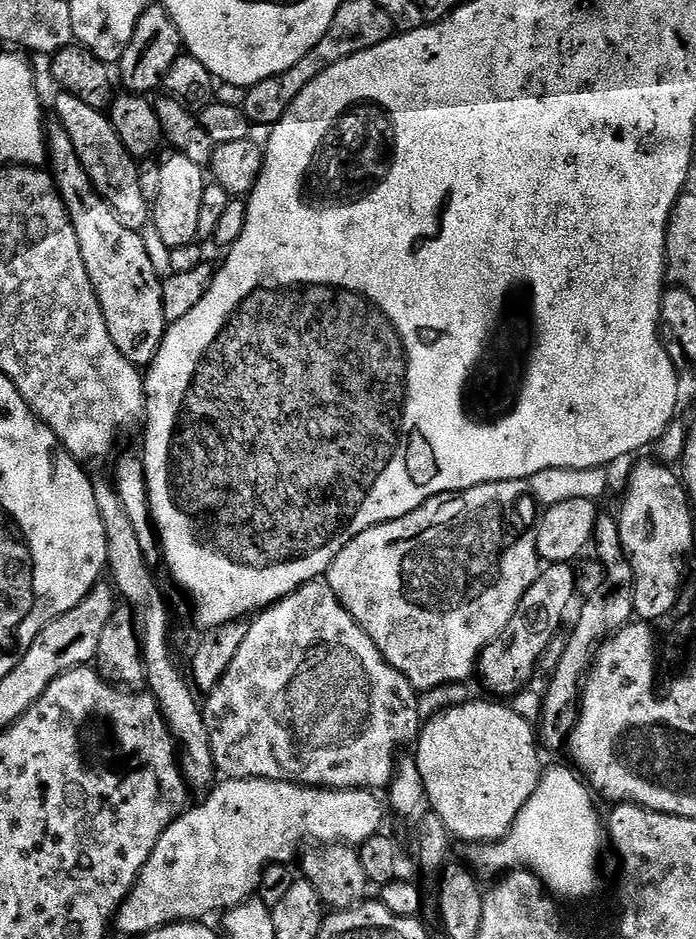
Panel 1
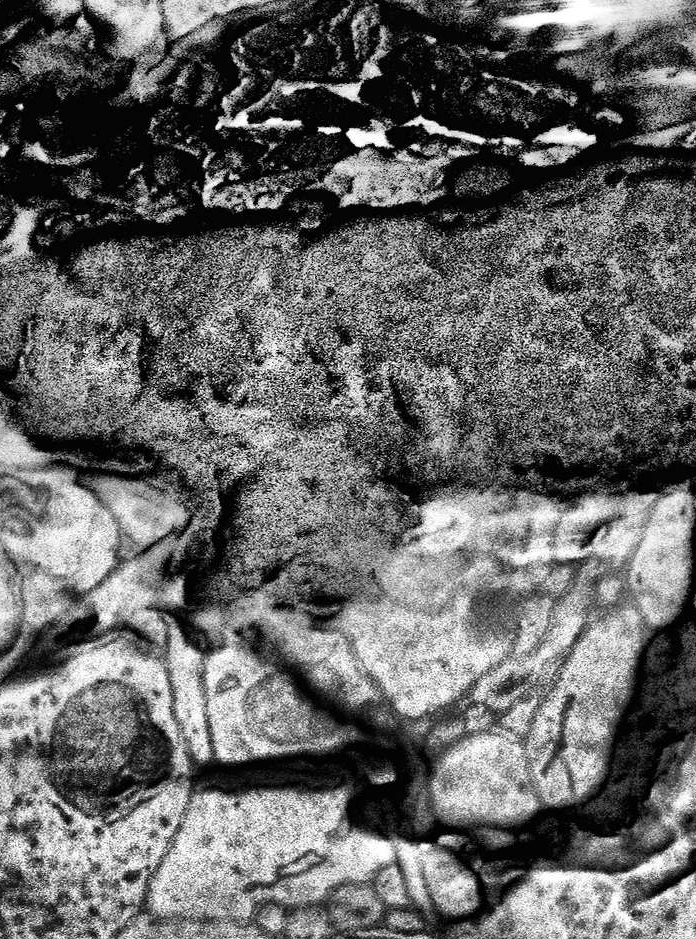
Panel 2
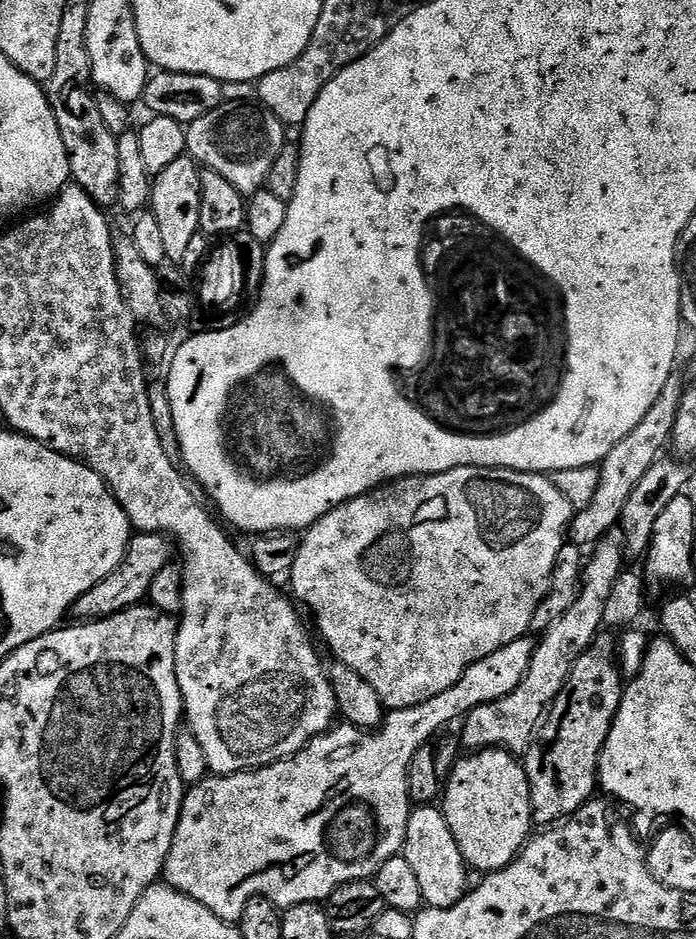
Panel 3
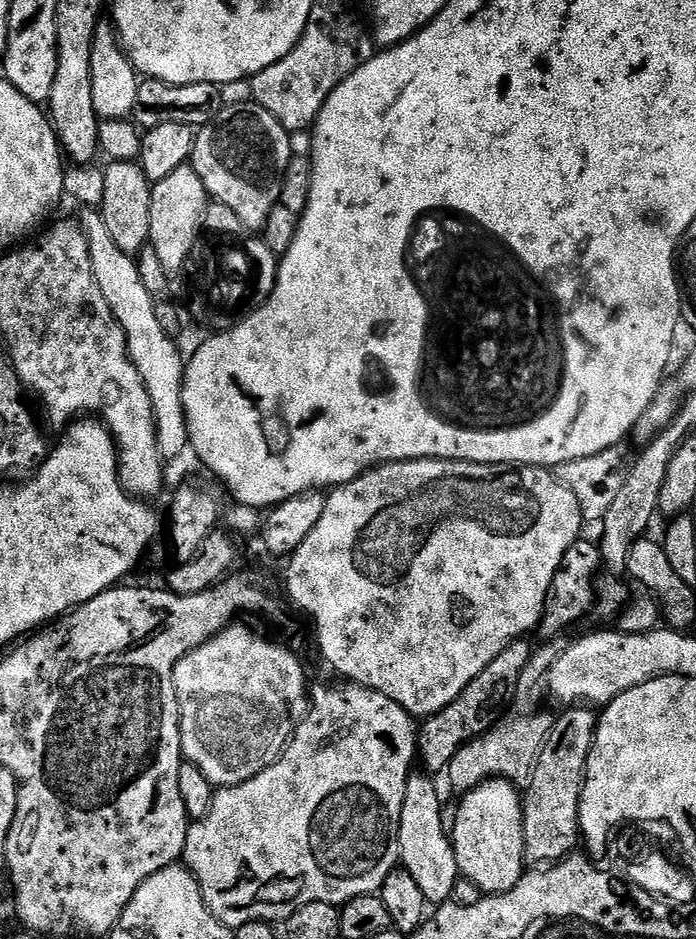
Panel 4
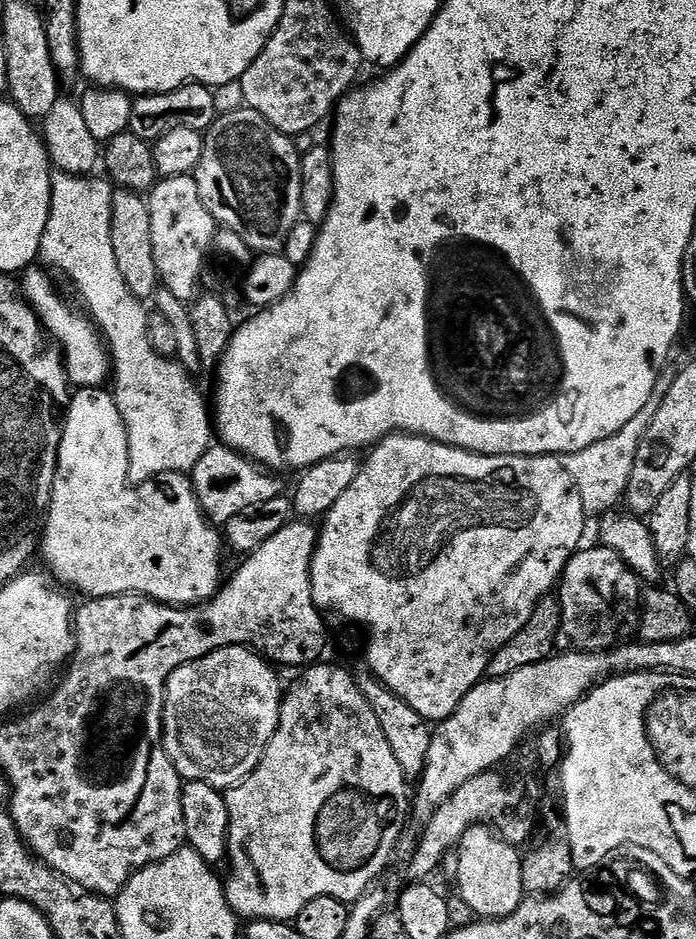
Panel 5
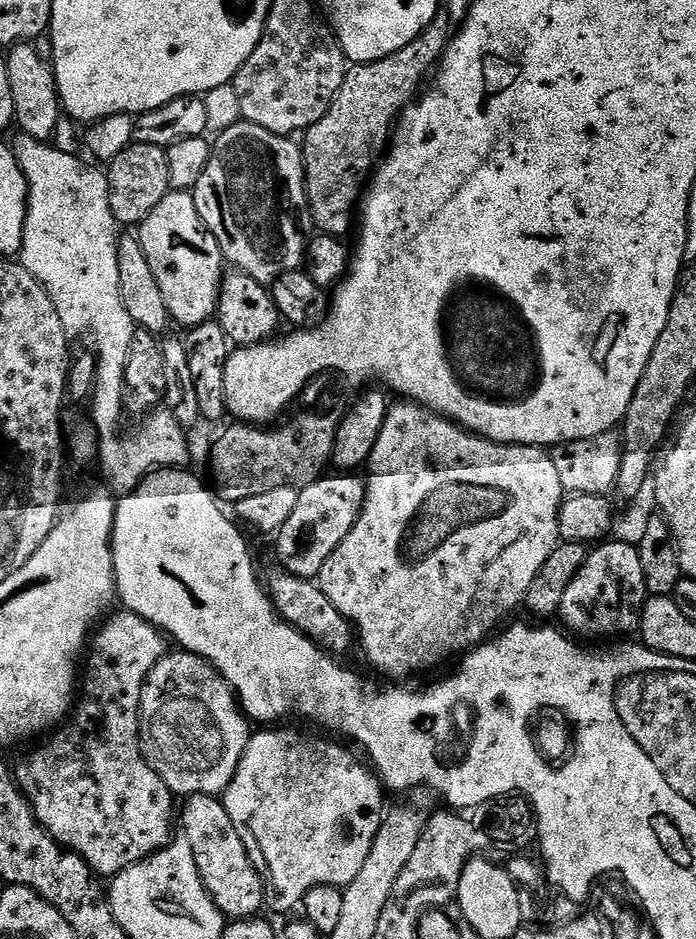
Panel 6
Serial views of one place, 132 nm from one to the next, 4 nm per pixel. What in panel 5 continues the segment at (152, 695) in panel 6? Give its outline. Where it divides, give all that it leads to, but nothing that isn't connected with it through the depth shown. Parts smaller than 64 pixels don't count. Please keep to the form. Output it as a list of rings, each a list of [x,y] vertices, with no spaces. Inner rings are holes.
[[[230,644],[227,648],[214,650],[194,662],[178,666],[178,670],[174,670],[170,674],[170,678],[164,687],[164,749],[170,758],[170,762],[174,762],[181,781],[197,780],[198,782],[206,782],[215,788],[227,790],[243,782],[256,769],[258,762],[264,757],[264,751],[270,742],[270,738],[274,738],[274,734],[278,730],[280,704],[286,695],[285,689],[283,687],[280,689],[280,676],[275,671],[279,672],[261,653],[242,644]]]

